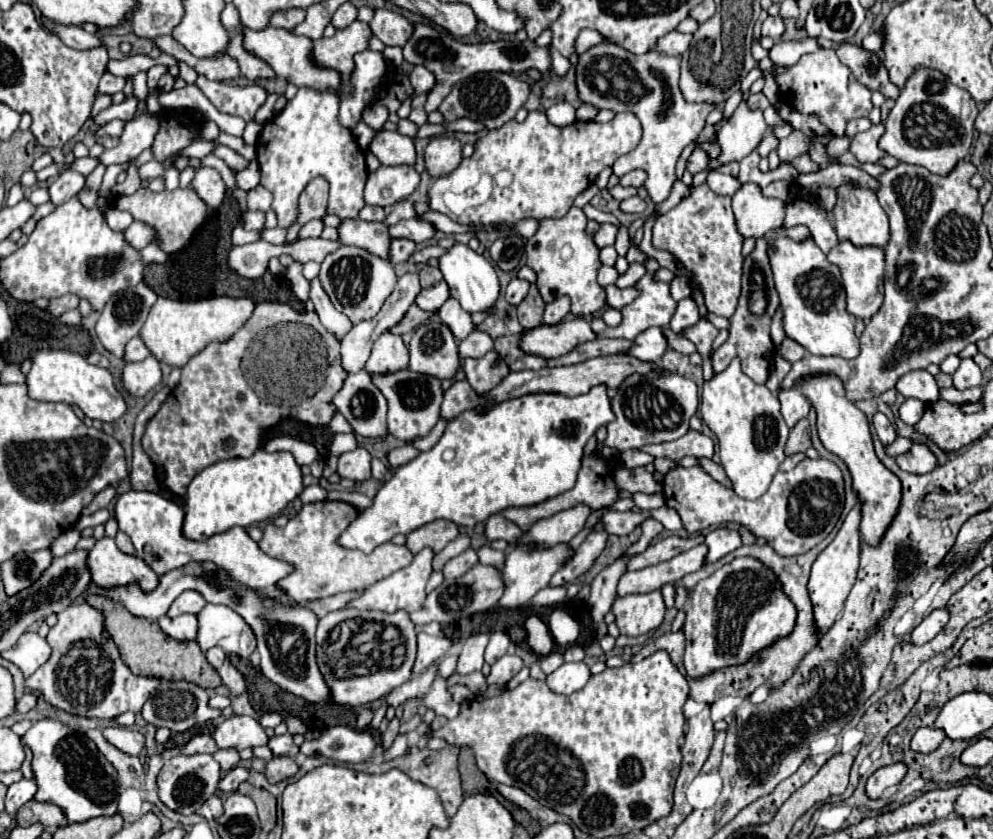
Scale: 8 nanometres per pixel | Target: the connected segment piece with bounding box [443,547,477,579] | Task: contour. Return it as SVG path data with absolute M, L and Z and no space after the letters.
M469 547L469 549L463 551L461 555L457 555L457 557L453 557L451 561L445 563L443 575L445 575L445 579L461 577L461 575L463 575L467 569L471 569L475 563L477 563L477 553L471 551L471 547Z

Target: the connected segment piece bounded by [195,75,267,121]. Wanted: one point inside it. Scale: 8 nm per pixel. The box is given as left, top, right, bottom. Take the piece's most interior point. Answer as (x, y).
(245, 101)

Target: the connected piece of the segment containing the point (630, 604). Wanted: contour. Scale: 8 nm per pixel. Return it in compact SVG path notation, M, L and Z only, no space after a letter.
M659 591L643 595L625 595L613 601L615 623L623 635L645 635L657 629L665 617L665 605Z

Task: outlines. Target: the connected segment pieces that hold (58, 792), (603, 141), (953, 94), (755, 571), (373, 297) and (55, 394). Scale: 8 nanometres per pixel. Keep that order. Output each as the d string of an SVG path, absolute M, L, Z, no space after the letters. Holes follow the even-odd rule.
M43 719L23 735L23 745L33 751L31 767L39 787L35 793L37 801L55 803L61 807L69 823L81 823L93 817L117 813L117 771L99 753L93 741L73 733L73 729L61 721Z
M531 111L523 123L517 123L513 119L507 125L489 131L475 143L475 153L469 159L463 159L461 165L447 177L435 179L427 193L429 207L465 225L499 225L517 223L529 217L563 217L573 205L575 197L583 193L605 167L611 167L621 155L633 151L639 139L641 125L633 113L617 113L615 119L611 119L609 123L575 121L567 127L555 127L547 121L543 111ZM503 169L513 173L513 181L509 187L499 187L495 181L495 175Z
M917 69L901 91L895 107L885 121L885 135L879 147L899 159L901 163L923 165L927 171L945 177L955 165L967 157L975 133L977 107L973 97L953 85L945 75L935 69Z
M737 557L731 563L723 565L711 577L699 581L691 591L691 607L687 609L687 619L683 623L685 633L685 655L683 665L691 679L705 677L707 673L715 673L715 669L725 669L731 665L743 665L743 661L751 661L751 657L759 657L767 645L773 645L779 637L787 637L791 629L795 629L797 609L795 603L783 593L779 579L771 569L767 569L755 557Z
M341 245L335 253L329 253L325 257L325 261L321 263L319 281L325 289L325 293L329 295L333 307L339 309L341 313L345 313L349 317L349 321L355 325L355 323L375 317L381 311L383 301L391 295L391 291L395 287L397 275L389 261L375 257L365 249Z
M63 349L37 351L33 355L33 367L27 375L27 387L29 387L29 395L37 401L79 405L89 419L99 419L103 423L117 421L127 409L123 395L113 385L113 377L107 369L87 363L87 359L81 357L79 353L71 353Z

